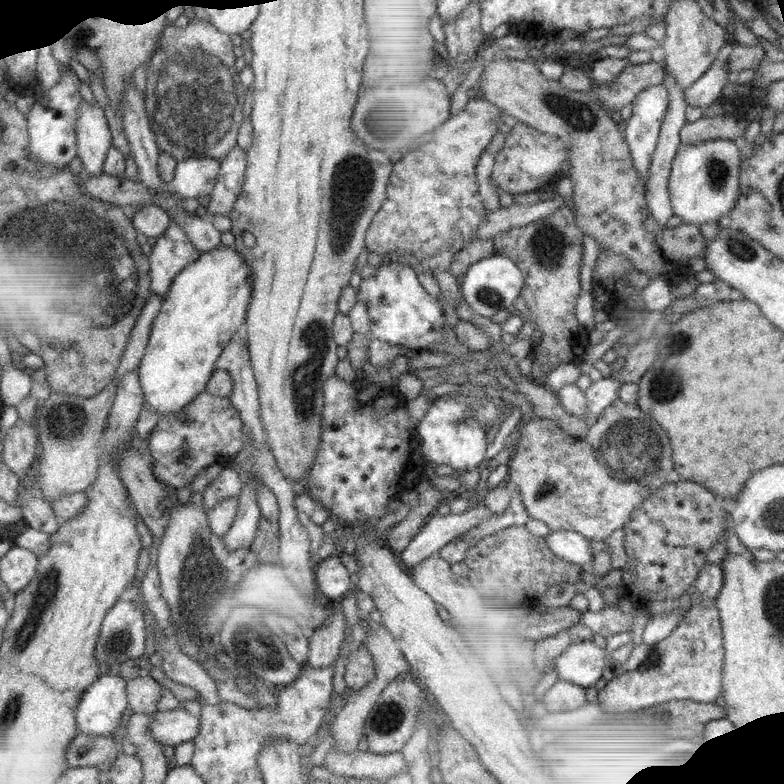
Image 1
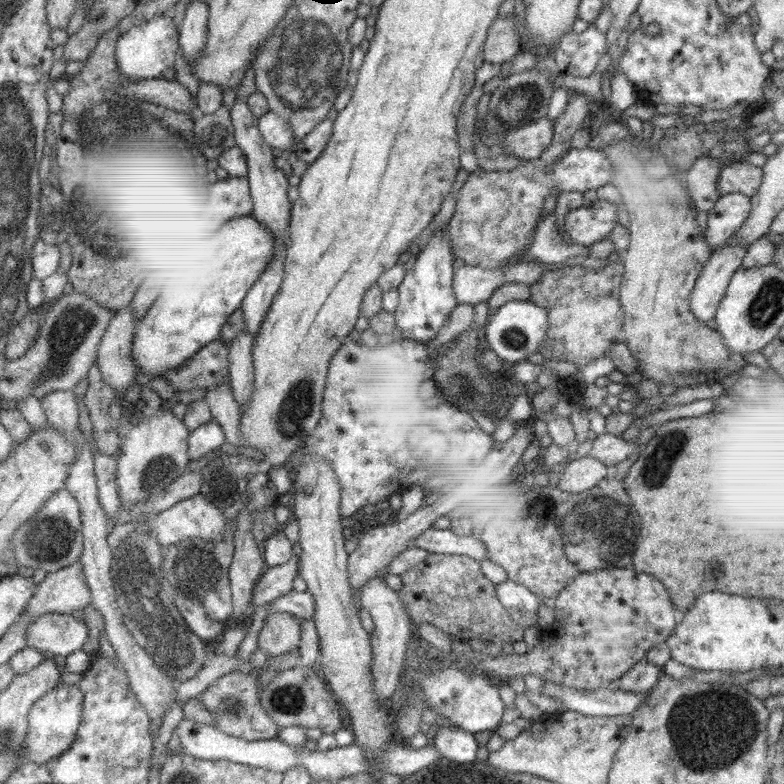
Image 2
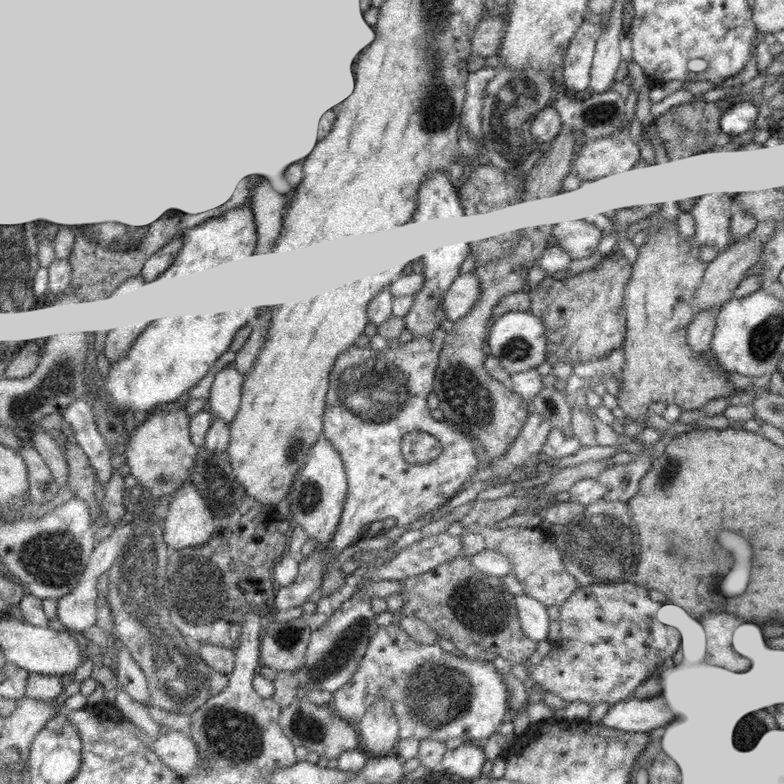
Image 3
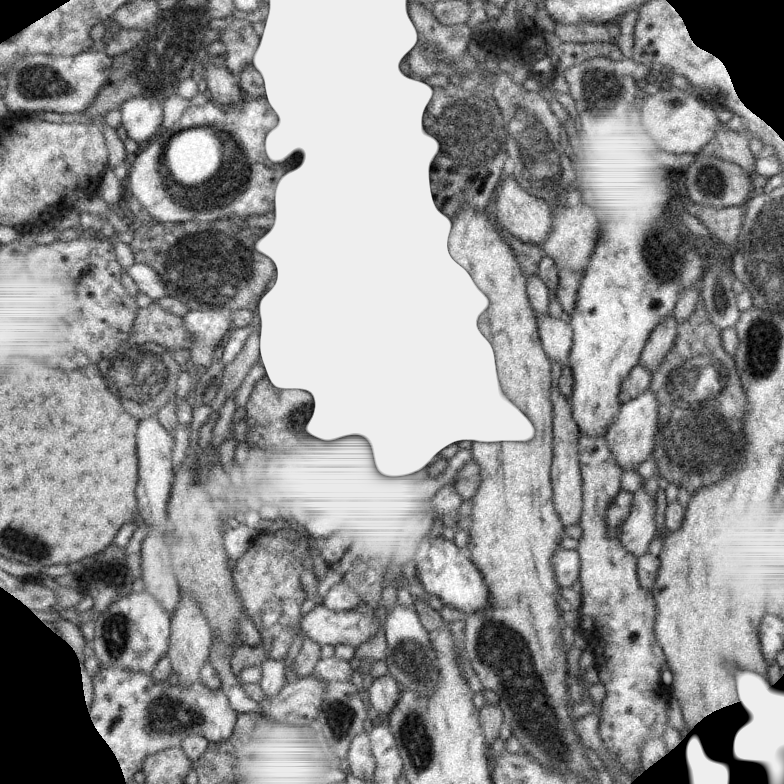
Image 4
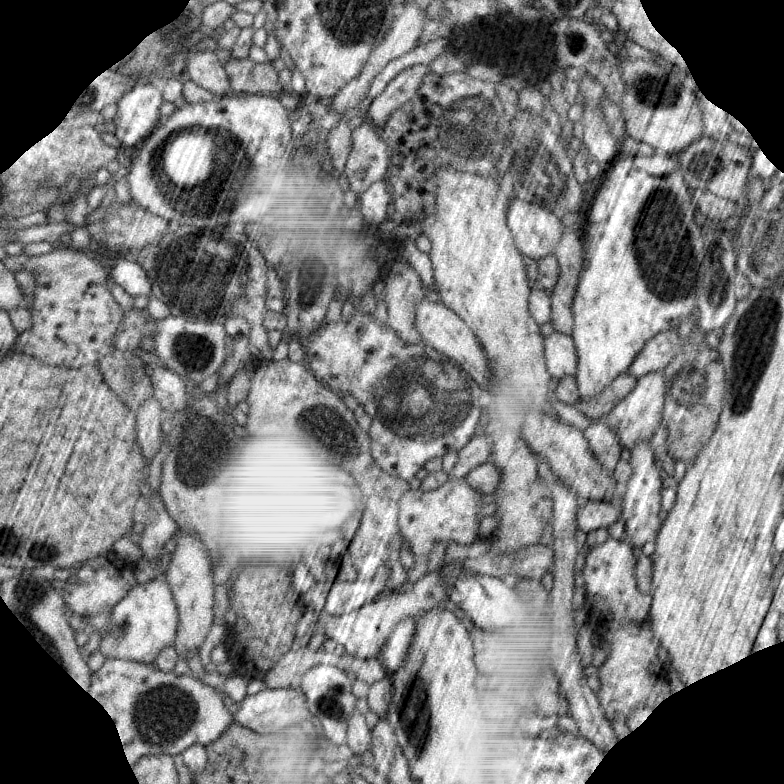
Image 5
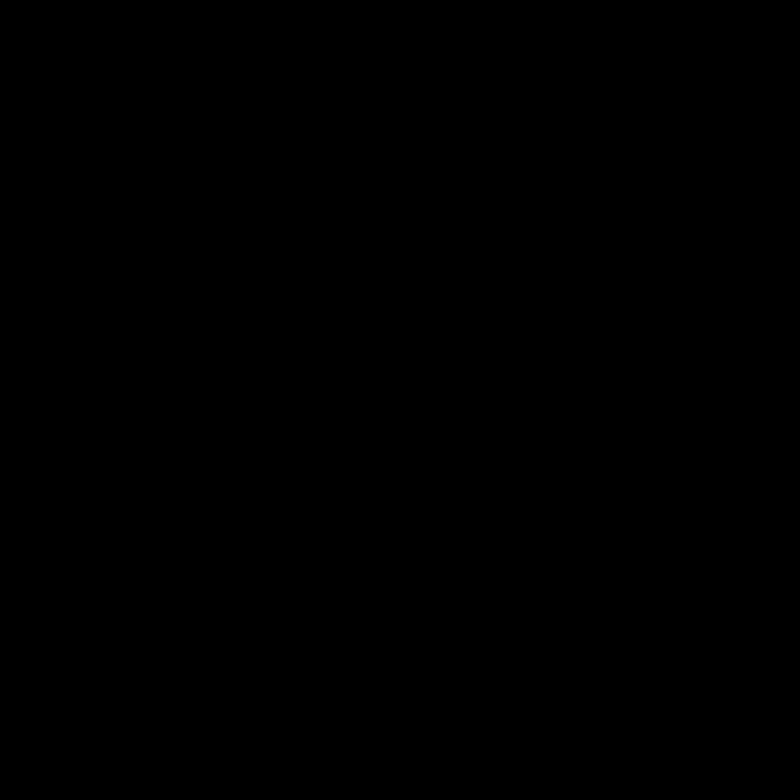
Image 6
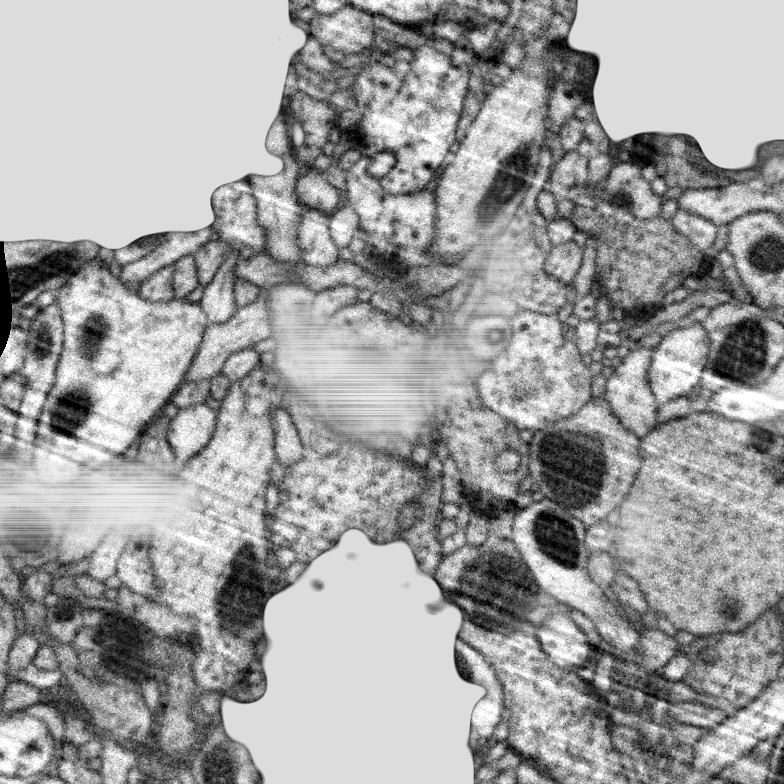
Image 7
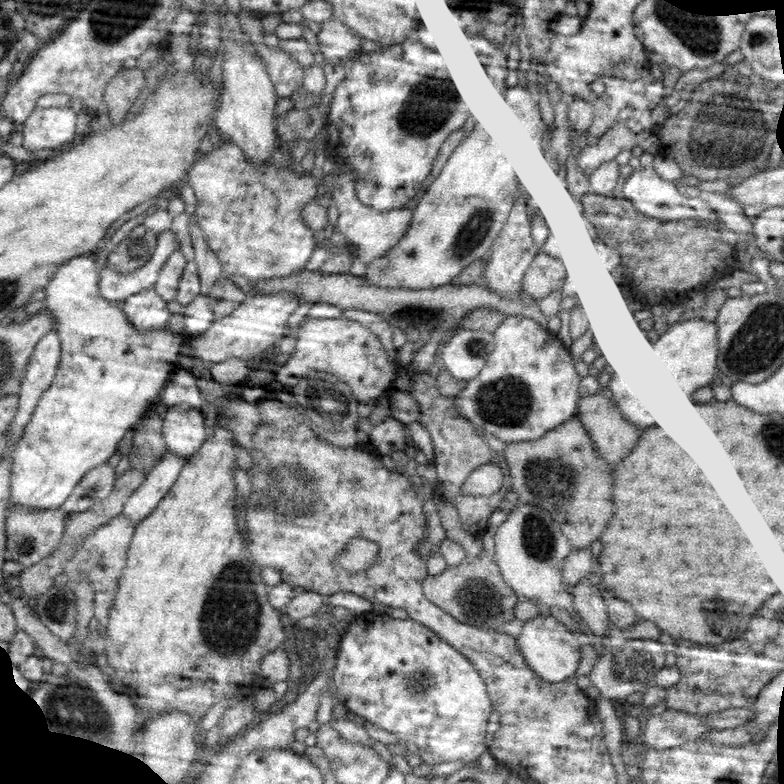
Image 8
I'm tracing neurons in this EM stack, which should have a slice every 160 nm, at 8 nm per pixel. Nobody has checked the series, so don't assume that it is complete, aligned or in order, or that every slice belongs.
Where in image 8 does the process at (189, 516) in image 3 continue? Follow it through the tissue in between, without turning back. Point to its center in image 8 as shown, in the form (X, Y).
(183, 431)

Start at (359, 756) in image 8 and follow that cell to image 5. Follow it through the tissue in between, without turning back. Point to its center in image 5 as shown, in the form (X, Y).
(247, 77)

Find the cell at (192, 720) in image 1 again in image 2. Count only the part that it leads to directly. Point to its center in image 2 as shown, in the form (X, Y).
(61, 634)

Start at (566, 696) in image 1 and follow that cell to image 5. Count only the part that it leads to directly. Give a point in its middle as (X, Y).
(137, 113)

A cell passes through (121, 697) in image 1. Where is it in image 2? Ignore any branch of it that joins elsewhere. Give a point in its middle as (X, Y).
(4, 603)

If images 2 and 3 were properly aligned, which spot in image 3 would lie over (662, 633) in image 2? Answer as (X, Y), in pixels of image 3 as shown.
(664, 646)

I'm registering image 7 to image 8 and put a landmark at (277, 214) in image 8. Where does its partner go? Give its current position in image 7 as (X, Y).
(293, 203)

